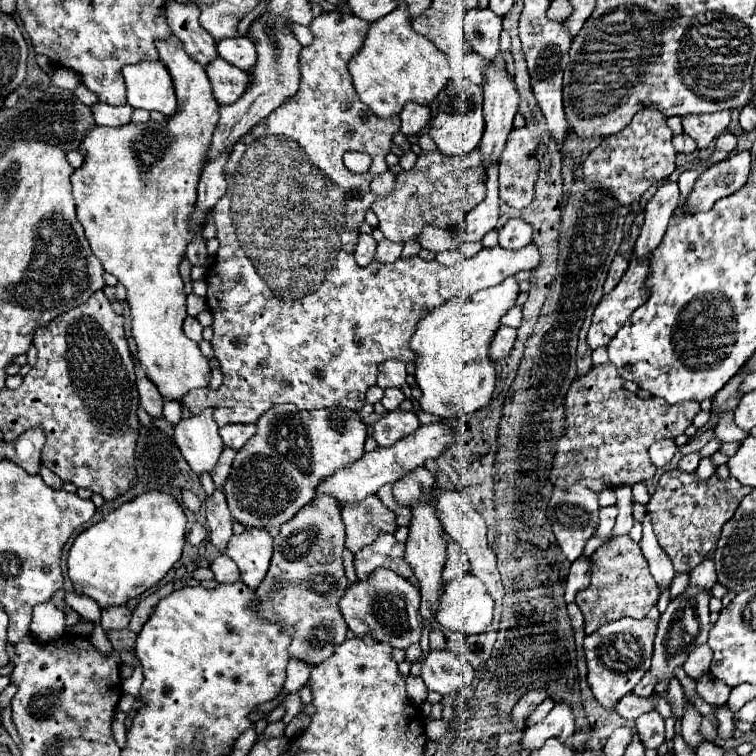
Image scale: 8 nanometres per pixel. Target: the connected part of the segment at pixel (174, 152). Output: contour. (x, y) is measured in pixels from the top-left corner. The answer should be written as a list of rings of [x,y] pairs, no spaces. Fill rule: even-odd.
[[[177,37],[157,41],[159,59],[169,69],[175,91],[177,91],[177,111],[167,119],[165,131],[169,137],[149,137],[149,125],[127,123],[121,127],[99,127],[87,131],[79,145],[83,155],[83,165],[73,171],[73,199],[77,205],[77,219],[85,229],[85,237],[93,255],[99,257],[105,271],[115,275],[119,283],[127,289],[127,305],[133,319],[133,339],[137,343],[139,361],[147,369],[147,377],[157,385],[165,399],[179,401],[187,391],[197,387],[207,387],[209,383],[209,361],[199,351],[199,345],[185,337],[183,319],[185,311],[185,291],[183,279],[179,275],[179,265],[185,257],[189,241],[197,235],[191,225],[191,213],[195,213],[199,175],[205,165],[211,137],[219,121],[219,105],[211,93],[207,73],[193,57],[189,57]]]

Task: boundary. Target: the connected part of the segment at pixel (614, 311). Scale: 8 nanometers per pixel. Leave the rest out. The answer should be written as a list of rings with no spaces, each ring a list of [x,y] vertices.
[[[635,257],[631,259],[629,263],[629,269],[625,271],[625,275],[621,277],[621,281],[617,283],[617,287],[603,295],[599,305],[595,307],[595,313],[593,313],[593,319],[591,319],[591,327],[589,327],[589,333],[587,333],[587,345],[591,349],[597,349],[601,345],[607,345],[611,341],[611,337],[615,337],[615,333],[621,329],[621,325],[629,319],[629,315],[647,299],[647,291],[643,289],[643,281],[649,273],[649,261],[637,261]]]

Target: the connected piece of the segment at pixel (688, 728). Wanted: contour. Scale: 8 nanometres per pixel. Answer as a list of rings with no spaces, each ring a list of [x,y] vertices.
[[[687,701],[687,711],[681,719],[681,733],[685,743],[691,747],[697,747],[697,743],[703,743],[703,735],[699,733],[699,723],[701,723],[699,711]]]

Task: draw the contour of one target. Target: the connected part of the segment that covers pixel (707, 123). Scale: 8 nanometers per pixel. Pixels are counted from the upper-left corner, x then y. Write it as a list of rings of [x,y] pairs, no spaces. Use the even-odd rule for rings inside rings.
[[[719,111],[709,115],[687,115],[683,117],[683,131],[695,139],[699,151],[707,149],[709,143],[727,131],[731,121],[731,111]]]

